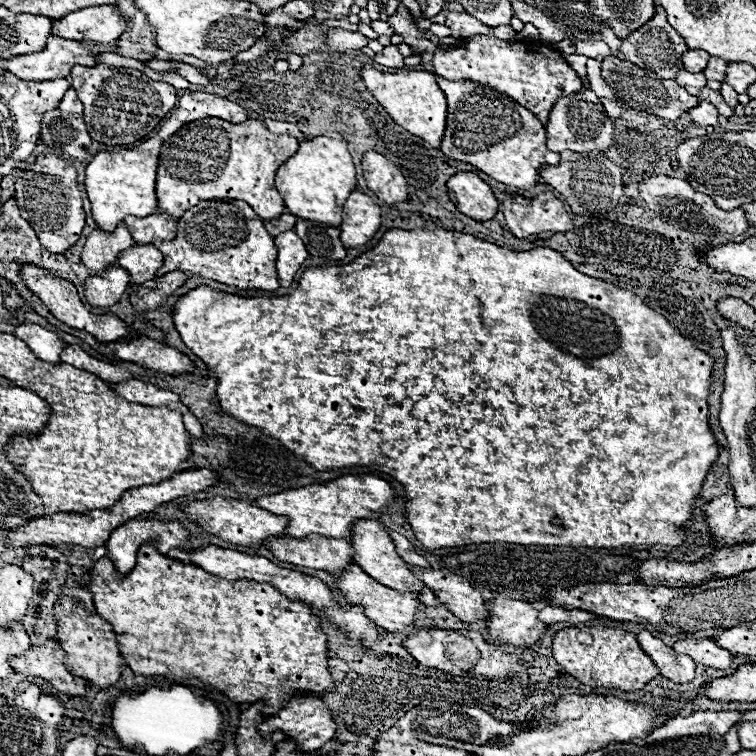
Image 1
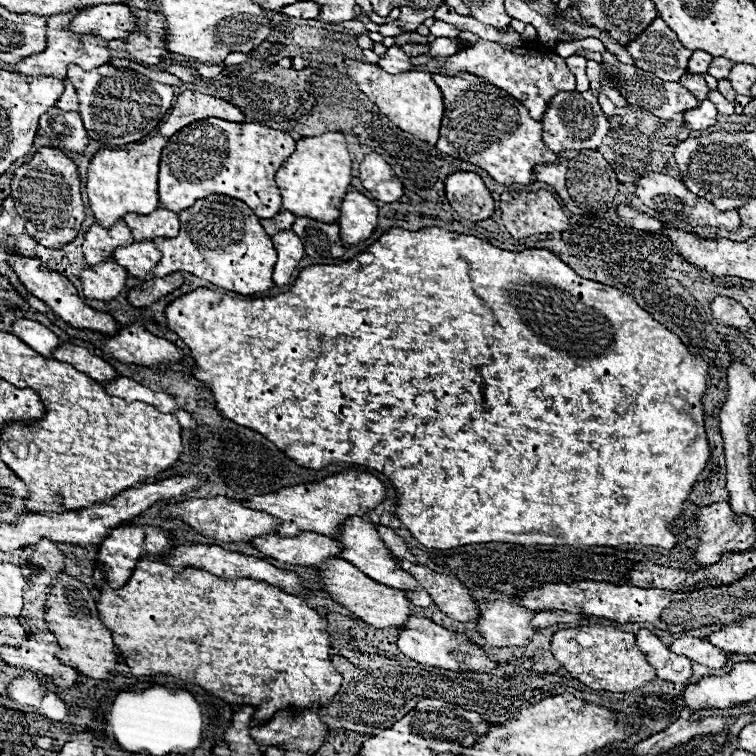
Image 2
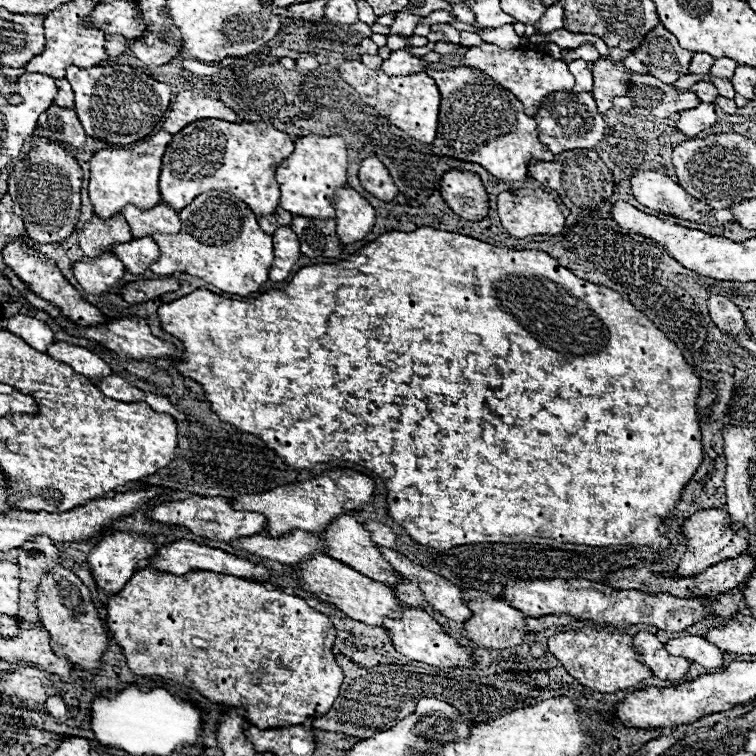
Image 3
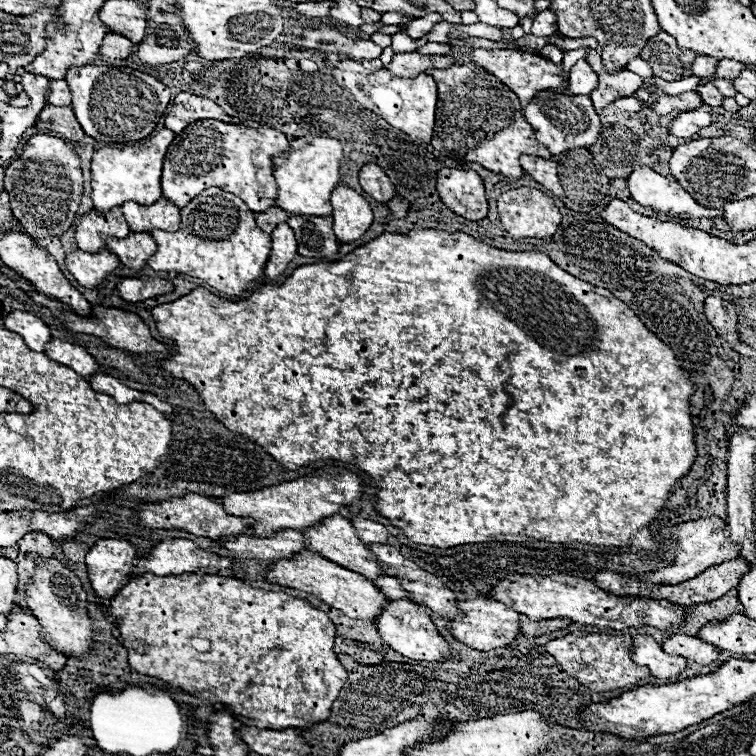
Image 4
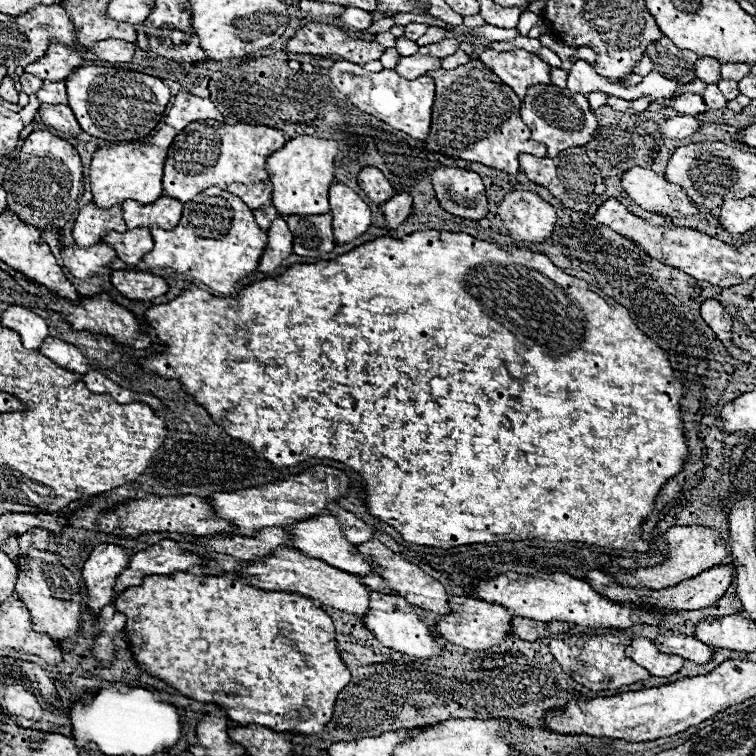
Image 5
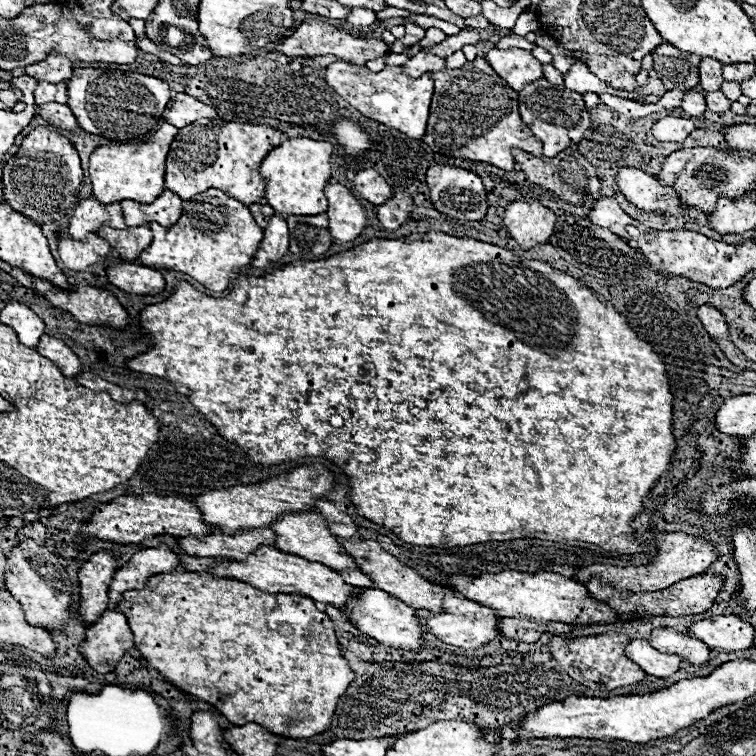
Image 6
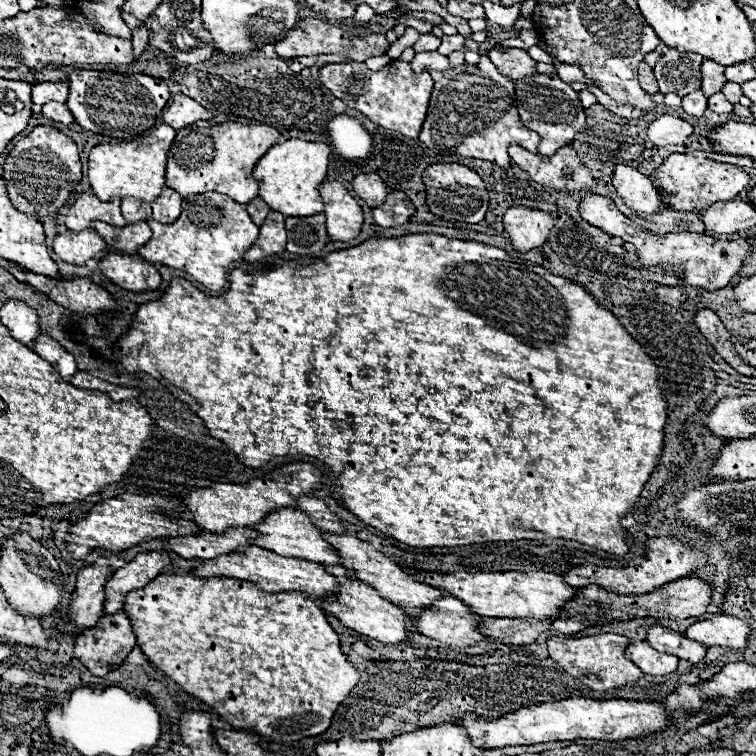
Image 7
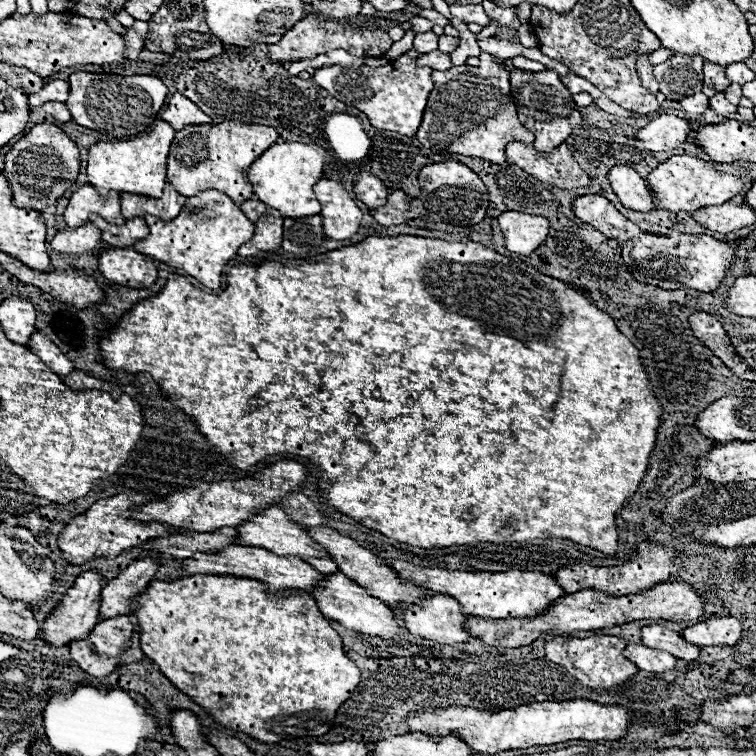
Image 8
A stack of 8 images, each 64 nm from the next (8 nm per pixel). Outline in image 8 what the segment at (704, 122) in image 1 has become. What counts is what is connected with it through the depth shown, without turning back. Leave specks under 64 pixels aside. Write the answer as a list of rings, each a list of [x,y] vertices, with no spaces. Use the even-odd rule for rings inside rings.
[[[660,114],[648,126],[644,126],[636,138],[642,140],[642,148],[650,152],[664,152],[678,148],[686,142],[690,134],[690,124],[672,114]]]

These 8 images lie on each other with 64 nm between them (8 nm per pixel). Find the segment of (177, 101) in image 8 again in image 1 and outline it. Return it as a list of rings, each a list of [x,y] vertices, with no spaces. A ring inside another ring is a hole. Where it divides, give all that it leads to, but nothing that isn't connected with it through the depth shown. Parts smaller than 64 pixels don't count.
[[[186,92],[180,96],[176,102],[176,108],[168,114],[168,120],[160,126],[158,136],[166,140],[172,136],[176,130],[180,130],[184,124],[192,120],[202,120],[202,118],[222,118],[232,124],[240,124],[248,120],[248,114],[244,108],[240,108],[236,102],[230,102],[226,98],[206,94],[206,92]]]

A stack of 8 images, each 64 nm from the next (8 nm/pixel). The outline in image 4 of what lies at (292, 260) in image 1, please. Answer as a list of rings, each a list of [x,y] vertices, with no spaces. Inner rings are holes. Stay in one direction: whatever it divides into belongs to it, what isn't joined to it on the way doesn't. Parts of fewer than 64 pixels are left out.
[[[278,224],[272,230],[272,252],[270,252],[270,260],[264,268],[266,278],[270,280],[280,280],[284,276],[284,270],[288,268],[288,264],[294,260],[296,252],[296,238],[294,232],[288,224]]]

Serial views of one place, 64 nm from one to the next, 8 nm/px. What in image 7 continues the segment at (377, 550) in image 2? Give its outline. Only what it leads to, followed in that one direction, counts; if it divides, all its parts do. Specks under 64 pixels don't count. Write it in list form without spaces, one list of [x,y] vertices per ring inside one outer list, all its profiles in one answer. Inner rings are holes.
[[[282,508],[280,512],[272,512],[272,516],[268,516],[268,520],[262,520],[254,528],[260,532],[260,536],[252,542],[254,546],[268,548],[280,556],[294,556],[294,558],[304,558],[310,562],[320,562],[324,566],[340,564],[340,556],[336,556],[336,548],[332,548],[322,538],[322,530],[316,528],[316,524],[312,524],[310,516],[304,512]]]

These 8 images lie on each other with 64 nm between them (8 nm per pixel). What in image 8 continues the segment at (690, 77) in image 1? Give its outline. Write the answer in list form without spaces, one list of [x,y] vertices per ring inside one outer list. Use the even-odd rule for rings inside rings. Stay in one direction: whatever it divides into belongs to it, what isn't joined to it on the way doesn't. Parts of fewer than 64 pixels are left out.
[[[716,94],[710,98],[710,108],[716,112],[716,114],[730,114],[730,112],[736,112],[736,106],[730,104],[724,94]]]

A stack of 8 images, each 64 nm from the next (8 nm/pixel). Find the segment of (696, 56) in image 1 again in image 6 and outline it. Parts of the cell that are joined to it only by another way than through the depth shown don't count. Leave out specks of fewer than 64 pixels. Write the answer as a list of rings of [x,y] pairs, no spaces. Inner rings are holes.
[[[702,58],[700,62],[700,84],[706,92],[720,90],[722,84],[722,64],[714,58]]]

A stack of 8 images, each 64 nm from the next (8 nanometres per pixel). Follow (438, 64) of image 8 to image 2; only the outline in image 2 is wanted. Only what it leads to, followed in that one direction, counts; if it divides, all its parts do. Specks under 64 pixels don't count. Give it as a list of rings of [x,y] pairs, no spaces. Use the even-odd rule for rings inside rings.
[[[392,46],[392,48],[388,48],[386,54],[380,56],[378,66],[384,68],[386,72],[390,72],[390,74],[400,74],[400,72],[408,72],[408,70],[412,70],[410,56],[404,54],[404,52],[400,50],[400,46]]]

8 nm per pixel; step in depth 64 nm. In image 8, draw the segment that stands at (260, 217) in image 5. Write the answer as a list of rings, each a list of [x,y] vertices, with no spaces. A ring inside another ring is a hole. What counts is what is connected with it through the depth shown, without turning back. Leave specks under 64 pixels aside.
[[[252,198],[252,200],[246,200],[244,204],[240,204],[240,210],[242,210],[242,212],[244,212],[252,222],[256,222],[258,216],[262,216],[262,214],[266,212],[266,206],[260,204],[260,200]]]

